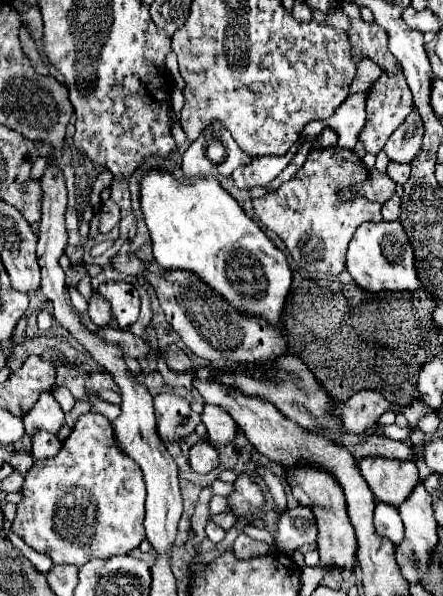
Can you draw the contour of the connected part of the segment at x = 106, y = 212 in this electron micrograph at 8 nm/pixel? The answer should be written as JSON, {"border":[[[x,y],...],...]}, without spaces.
{"border":[[[103,200],[101,204],[101,222],[99,222],[99,232],[107,234],[113,230],[113,226],[119,222],[119,208],[113,200]]]}

